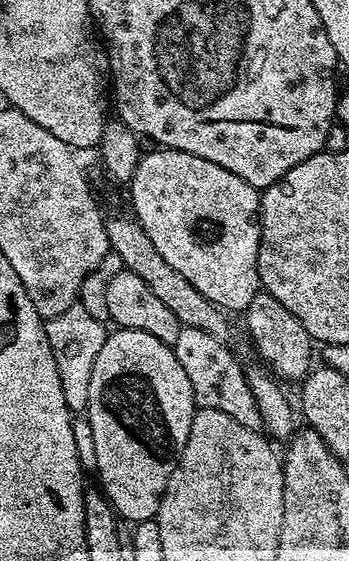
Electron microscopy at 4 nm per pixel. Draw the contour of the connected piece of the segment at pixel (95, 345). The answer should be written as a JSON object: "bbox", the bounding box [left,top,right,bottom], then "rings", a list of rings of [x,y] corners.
{"bbox":[44,303,107,414],"rings":[[[76,303],[58,316],[47,319],[44,331],[50,341],[62,385],[62,396],[66,399],[68,409],[74,414],[83,413],[89,402],[90,375],[93,372],[95,357],[105,343],[107,327],[105,323],[90,316],[81,304]]]}

